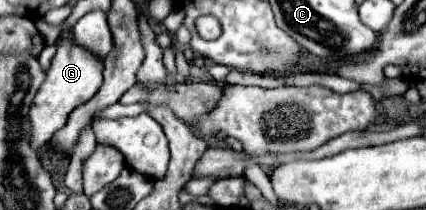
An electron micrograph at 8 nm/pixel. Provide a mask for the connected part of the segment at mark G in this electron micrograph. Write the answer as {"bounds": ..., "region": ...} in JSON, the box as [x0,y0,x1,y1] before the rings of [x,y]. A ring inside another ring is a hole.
{"bounds":[29,38,103,150],"region":[[[61,38],[57,52],[53,56],[51,68],[47,70],[47,80],[43,82],[41,90],[38,90],[29,112],[31,120],[31,146],[39,150],[45,142],[53,138],[53,134],[65,126],[67,116],[71,110],[75,110],[79,104],[85,104],[91,100],[103,82],[103,60],[91,50],[75,44],[71,38]]]}

